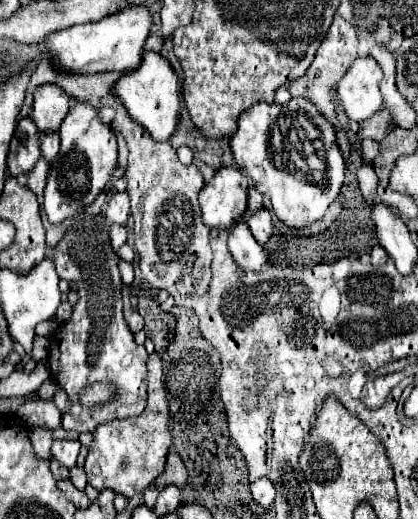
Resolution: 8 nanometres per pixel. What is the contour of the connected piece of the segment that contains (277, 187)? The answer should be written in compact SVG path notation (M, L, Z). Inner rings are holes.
M292 98L286 104L266 104L258 102L250 110L242 112L238 120L238 130L232 134L232 152L236 162L246 168L246 174L252 178L258 192L262 192L270 200L270 208L274 214L292 228L304 228L316 220L320 220L326 208L340 194L344 184L344 156L336 142L334 126L320 114L320 110L306 98ZM312 140L312 154L318 154L324 164L308 164L304 142Z

